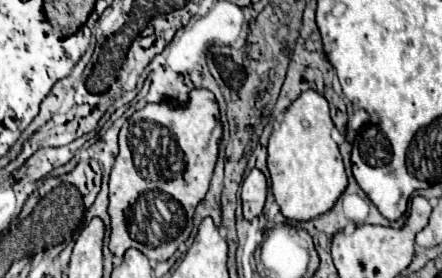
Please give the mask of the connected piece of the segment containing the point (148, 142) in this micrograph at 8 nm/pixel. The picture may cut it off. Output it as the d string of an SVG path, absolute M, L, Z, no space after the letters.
M192 90L190 102L184 108L174 108L168 102L148 104L134 112L128 124L120 130L120 154L110 174L110 218L112 236L110 250L122 258L128 248L136 248L150 260L168 260L192 232L192 216L198 202L204 200L210 178L218 160L218 144L222 138L222 122L218 102L210 90Z

